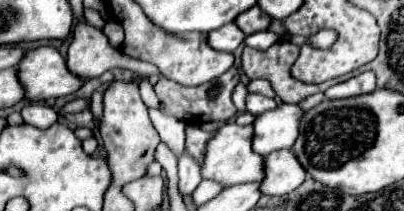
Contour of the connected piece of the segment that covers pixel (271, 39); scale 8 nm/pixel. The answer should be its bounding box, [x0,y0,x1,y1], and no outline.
[244,31,278,49]

